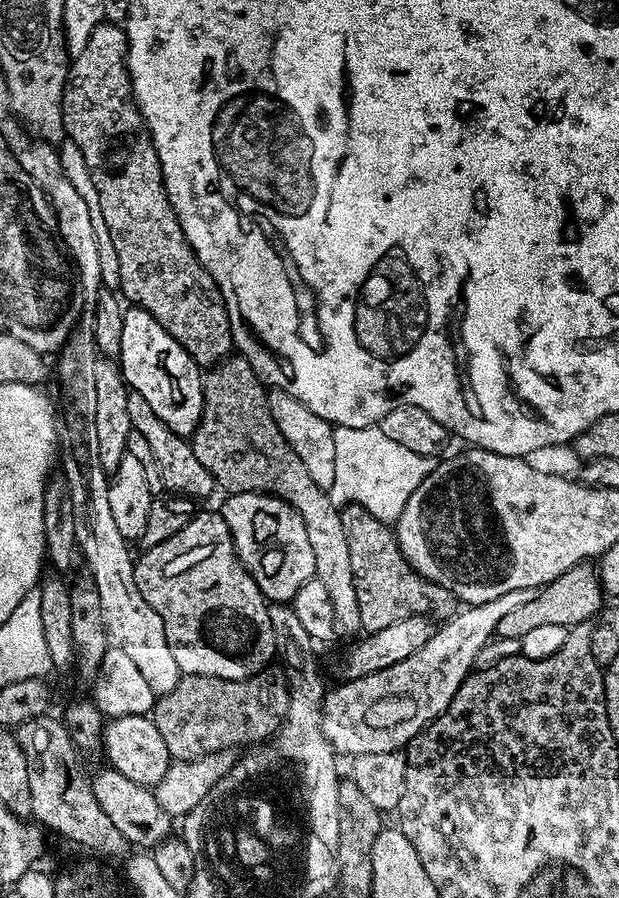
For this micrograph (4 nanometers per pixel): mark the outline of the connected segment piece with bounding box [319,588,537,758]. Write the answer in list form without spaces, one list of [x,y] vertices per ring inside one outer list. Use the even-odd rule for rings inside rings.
[[[534,588],[510,590],[502,598],[465,607],[443,621],[424,648],[404,661],[368,676],[345,679],[345,684],[338,685],[333,692],[331,689],[322,701],[319,725],[333,752],[345,752],[345,757],[351,758],[358,754],[395,752],[411,744],[425,726],[450,706],[454,694],[473,671],[472,663],[479,658],[488,639],[493,638],[502,618],[530,602],[536,593]]]

